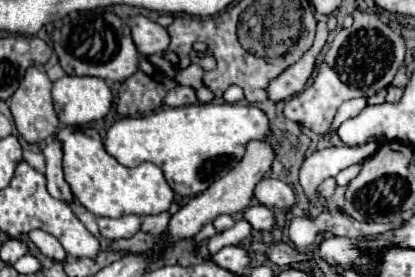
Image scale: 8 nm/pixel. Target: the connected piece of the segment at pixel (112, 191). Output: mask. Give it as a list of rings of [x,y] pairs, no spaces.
[[[62,128],[58,134],[64,150],[64,178],[72,188],[74,198],[94,216],[120,218],[124,214],[150,216],[160,214],[174,202],[174,192],[168,186],[162,168],[152,162],[144,162],[136,168],[118,164],[102,146],[102,138],[92,128]]]

